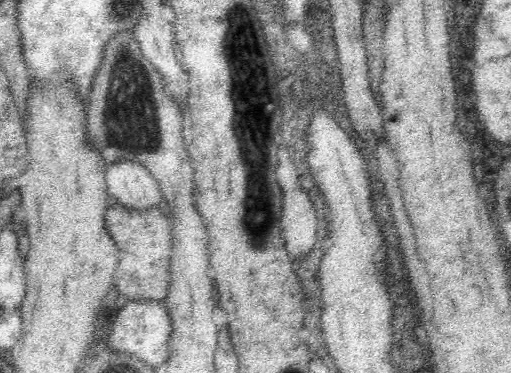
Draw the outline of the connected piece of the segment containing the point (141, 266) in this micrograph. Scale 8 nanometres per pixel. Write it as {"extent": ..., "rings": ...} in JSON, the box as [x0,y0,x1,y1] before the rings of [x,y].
{"extent":[104,204,172,302],"rings":[[[116,204],[105,210],[104,229],[118,247],[113,286],[119,294],[132,301],[164,302],[169,289],[169,260],[172,254],[170,220],[162,215],[158,207],[140,211]]]}

